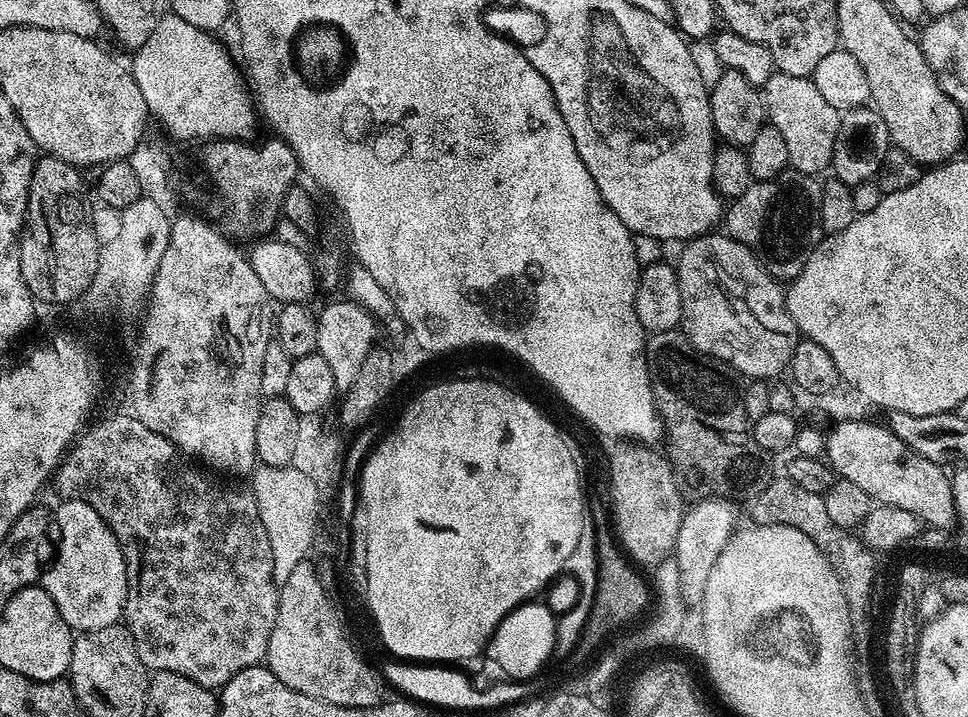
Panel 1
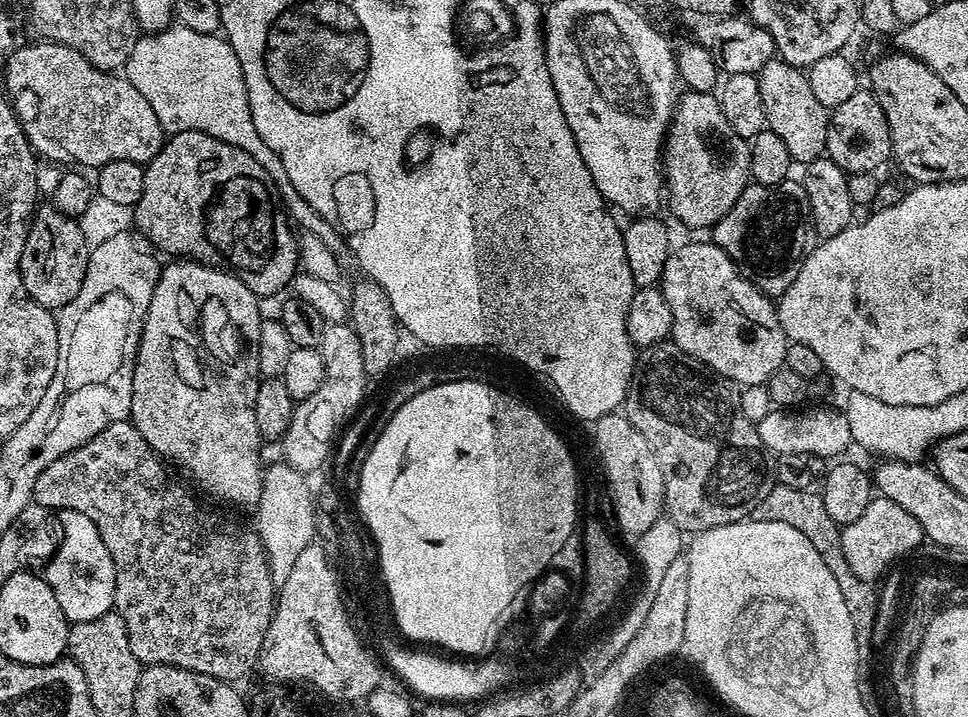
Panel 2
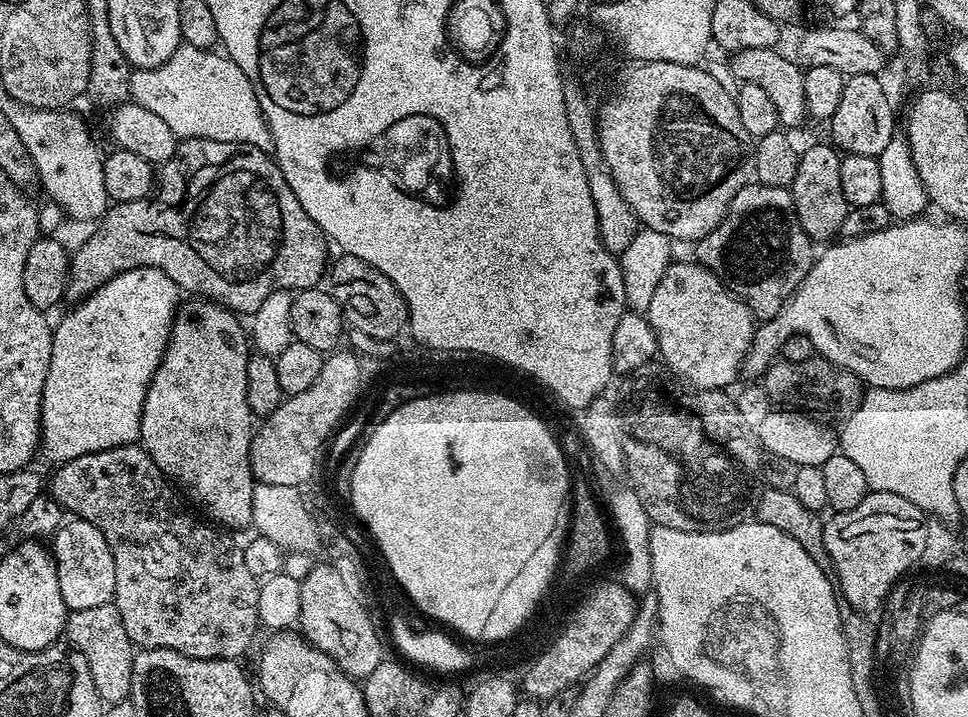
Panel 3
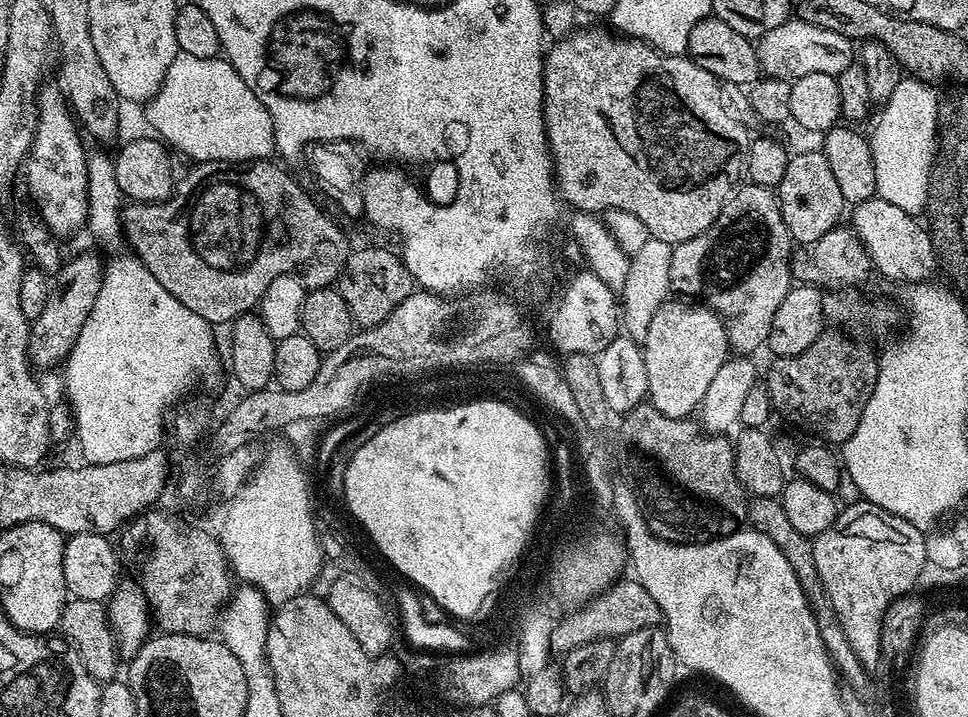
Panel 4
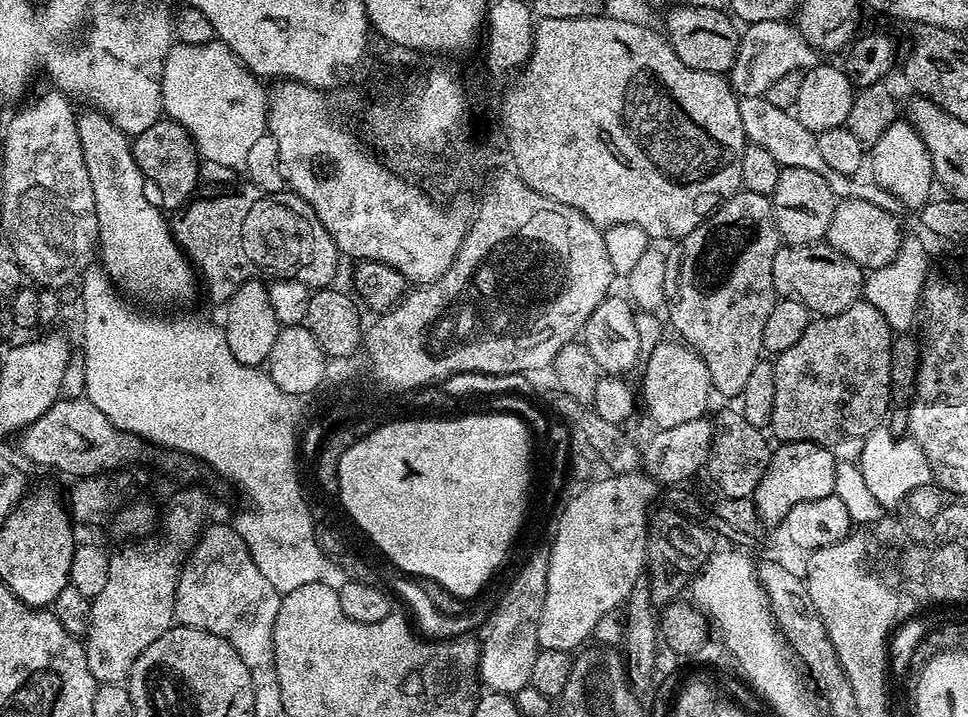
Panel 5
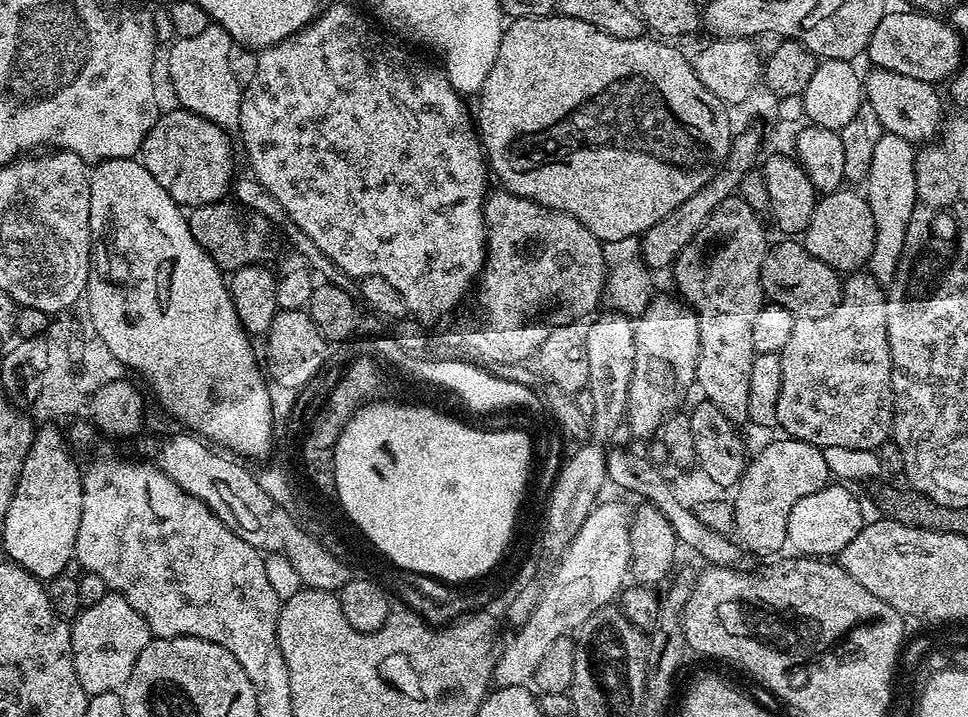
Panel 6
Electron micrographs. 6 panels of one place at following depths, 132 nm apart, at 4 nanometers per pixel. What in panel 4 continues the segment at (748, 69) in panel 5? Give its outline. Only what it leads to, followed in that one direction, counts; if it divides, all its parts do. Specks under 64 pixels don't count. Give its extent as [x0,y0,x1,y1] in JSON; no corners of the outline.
[756,18,854,81]

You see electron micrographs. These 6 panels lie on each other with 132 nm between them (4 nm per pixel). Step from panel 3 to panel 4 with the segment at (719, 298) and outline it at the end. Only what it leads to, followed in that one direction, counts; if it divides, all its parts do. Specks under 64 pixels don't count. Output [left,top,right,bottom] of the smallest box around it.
[642,302,730,418]

